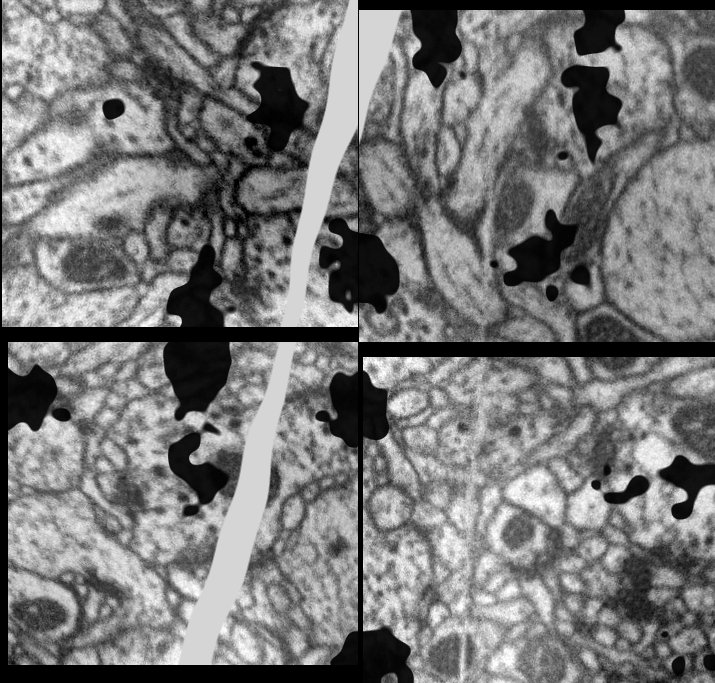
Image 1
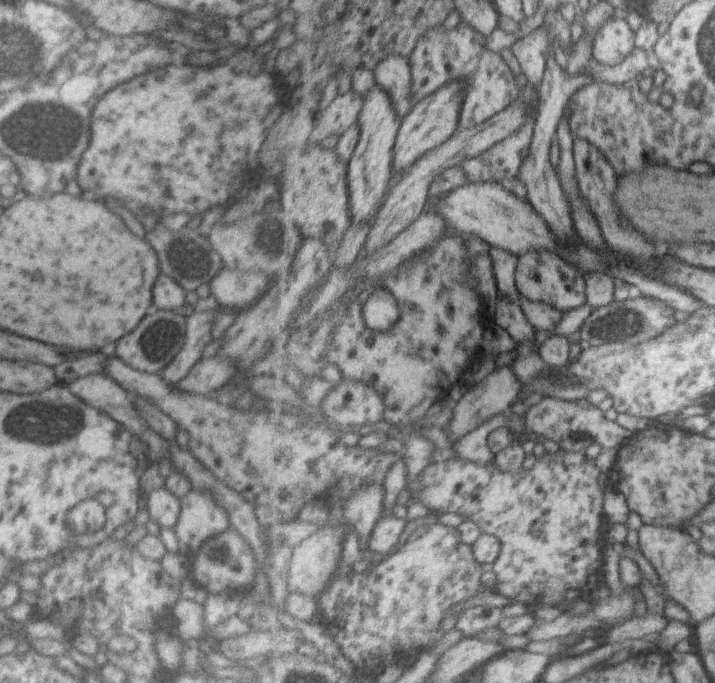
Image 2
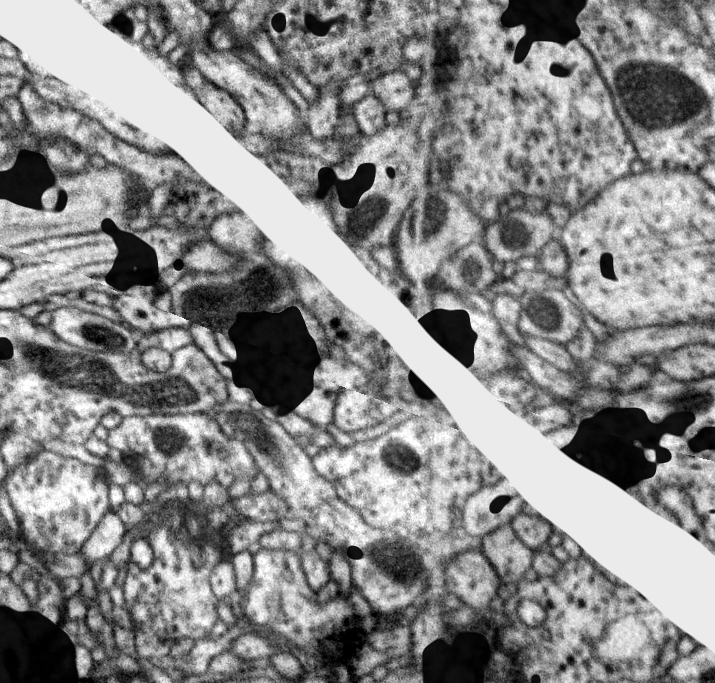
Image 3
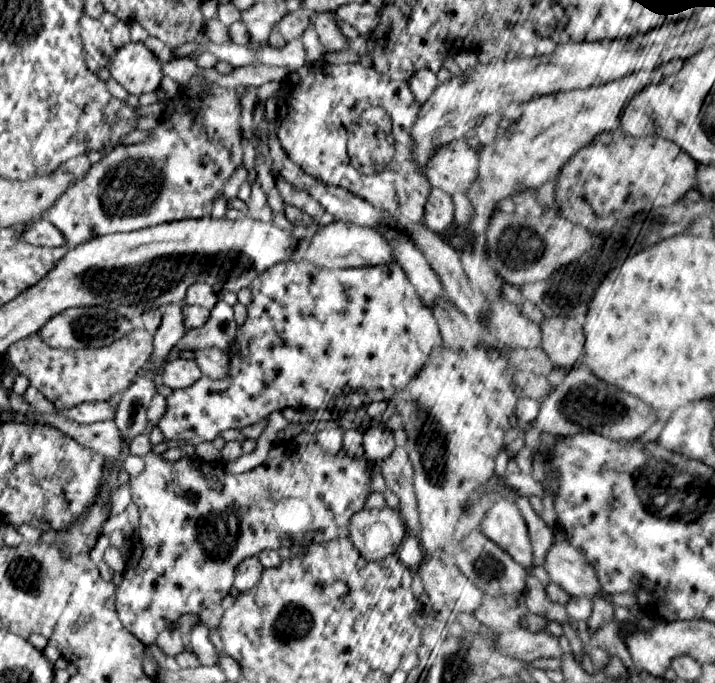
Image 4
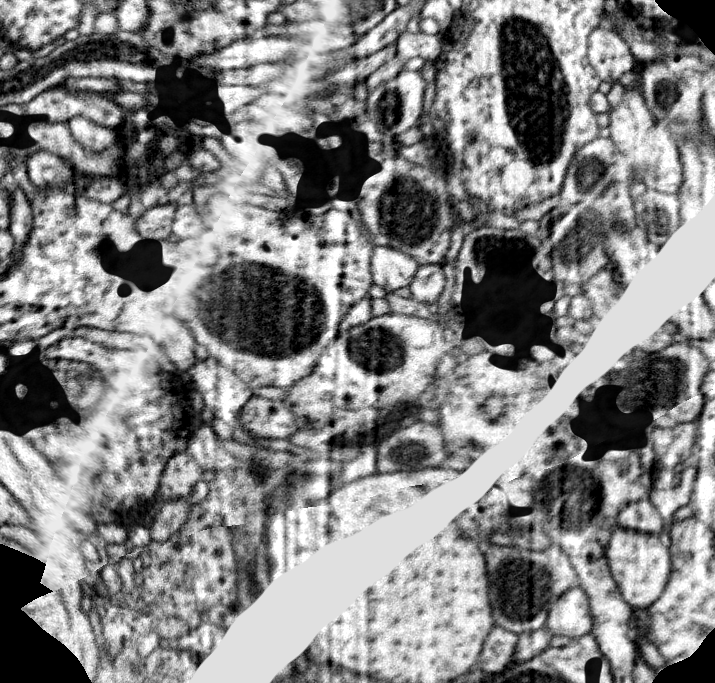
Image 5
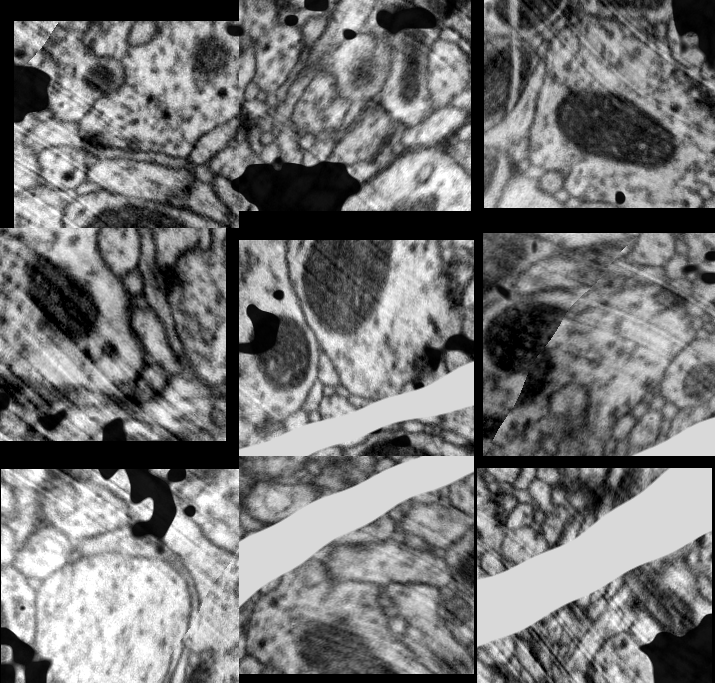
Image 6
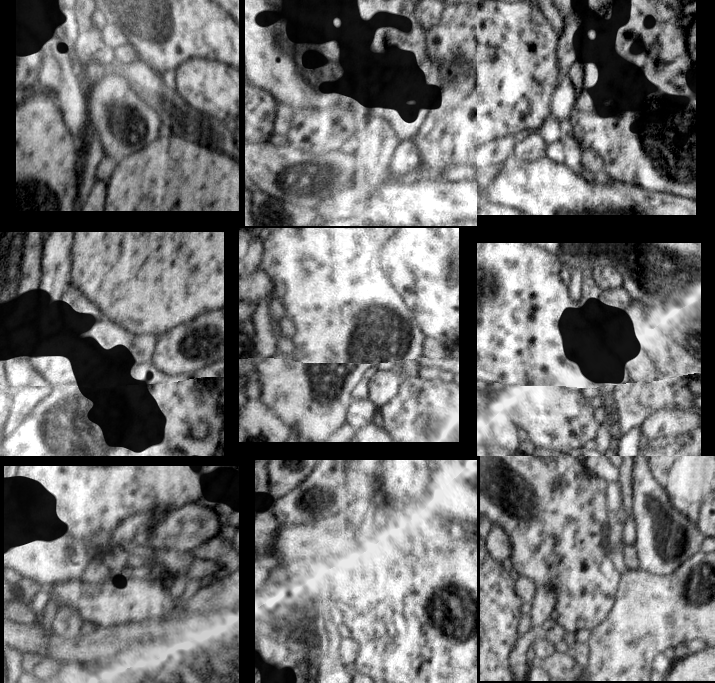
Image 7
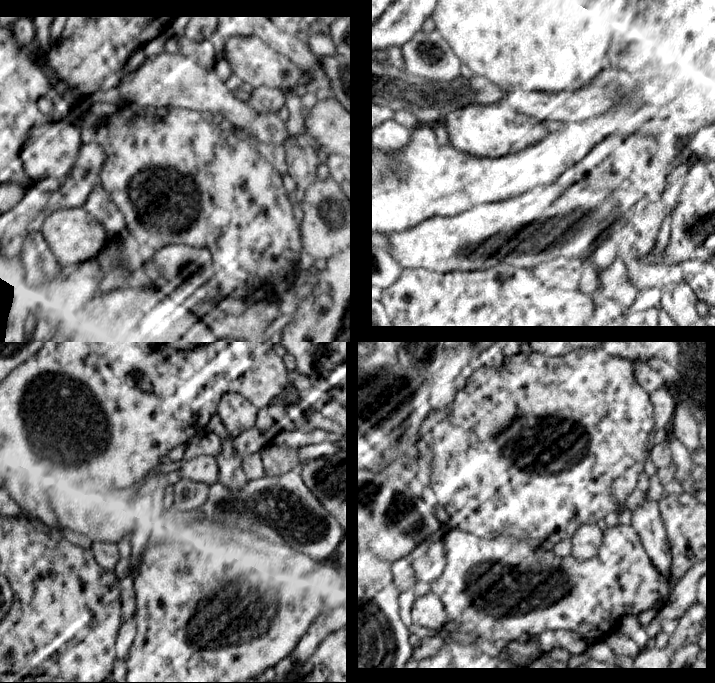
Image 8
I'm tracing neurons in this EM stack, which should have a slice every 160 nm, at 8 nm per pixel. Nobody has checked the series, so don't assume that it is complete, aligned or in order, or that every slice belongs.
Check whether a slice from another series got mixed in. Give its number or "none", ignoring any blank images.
none

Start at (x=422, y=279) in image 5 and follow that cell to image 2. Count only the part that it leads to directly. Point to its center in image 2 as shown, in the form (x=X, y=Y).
(x=388, y=530)

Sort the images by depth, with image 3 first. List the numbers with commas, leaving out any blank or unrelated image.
3, 2, 1, 4, 7, 8, 6, 5

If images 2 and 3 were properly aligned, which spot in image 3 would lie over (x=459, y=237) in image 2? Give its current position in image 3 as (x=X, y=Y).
(x=205, y=268)

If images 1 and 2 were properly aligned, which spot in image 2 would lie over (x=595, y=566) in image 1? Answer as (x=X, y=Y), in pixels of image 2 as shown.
(x=142, y=571)

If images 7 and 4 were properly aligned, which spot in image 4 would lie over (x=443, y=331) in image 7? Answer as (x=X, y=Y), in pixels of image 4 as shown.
(x=366, y=394)

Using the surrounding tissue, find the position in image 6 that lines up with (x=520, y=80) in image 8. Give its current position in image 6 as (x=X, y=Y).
(x=115, y=567)

